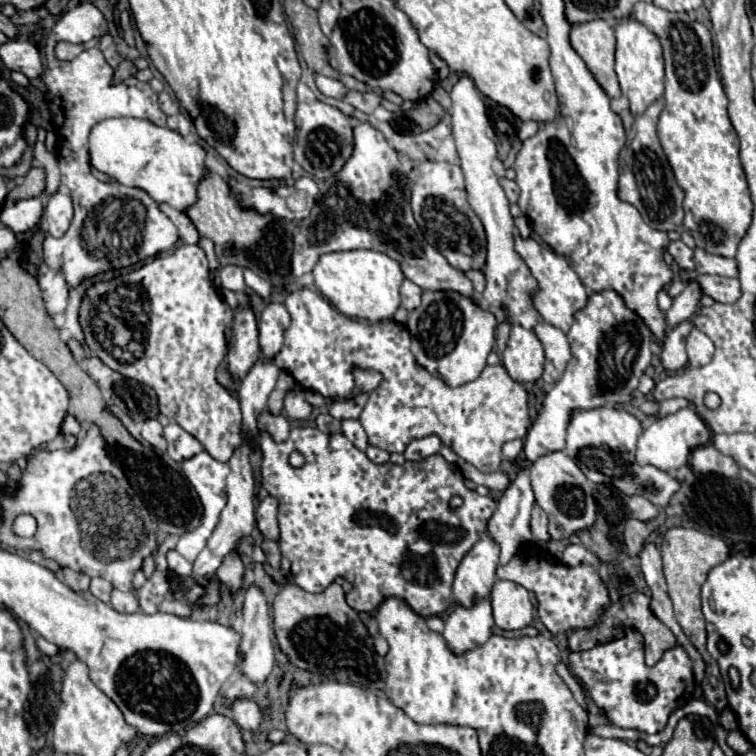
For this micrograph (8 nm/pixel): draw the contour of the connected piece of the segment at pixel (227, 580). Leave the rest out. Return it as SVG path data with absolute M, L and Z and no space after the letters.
M233 551L233 555L229 555L229 559L225 559L225 563L221 563L221 567L217 569L217 579L231 593L237 593L243 587L243 575L245 575L245 563L237 551Z

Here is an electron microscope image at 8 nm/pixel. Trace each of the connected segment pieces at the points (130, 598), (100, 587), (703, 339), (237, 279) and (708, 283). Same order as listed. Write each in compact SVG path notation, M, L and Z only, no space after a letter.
M113 591L111 595L111 607L119 613L135 613L139 611L139 603L135 593L123 593L123 591Z
M93 577L93 579L91 579L91 587L89 587L89 591L91 591L97 599L109 603L109 595L111 595L111 591L113 591L113 585L111 585L109 581L101 579L101 577Z
M693 329L687 335L687 353L689 353L689 365L703 367L713 359L715 347L705 333L701 333L699 329Z
M227 265L221 269L219 273L221 279L221 287L229 289L229 291L245 291L247 285L243 281L243 269L235 267L235 265Z
M695 275L693 281L699 281L703 293L713 297L719 303L735 303L741 297L739 279L729 279L719 275Z

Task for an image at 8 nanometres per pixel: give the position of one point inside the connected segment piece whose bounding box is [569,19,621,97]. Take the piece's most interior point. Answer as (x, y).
(594, 42)

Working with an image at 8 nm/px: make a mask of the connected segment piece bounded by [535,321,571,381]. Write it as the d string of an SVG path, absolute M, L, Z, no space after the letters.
M541 321L537 327L535 327L535 335L539 337L539 341L543 343L543 349L545 349L545 371L557 381L561 379L569 359L571 359L571 349L569 349L569 341L567 341L567 335Z

